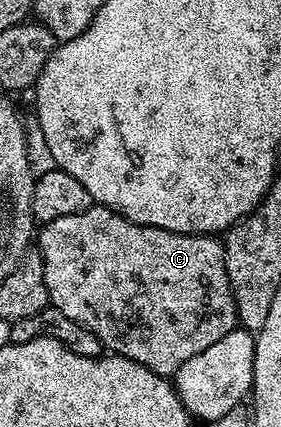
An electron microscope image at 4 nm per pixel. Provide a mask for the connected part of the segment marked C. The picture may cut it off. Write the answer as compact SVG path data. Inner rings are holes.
M93 205L82 213L74 213L70 217L58 217L58 221L43 224L38 231L38 246L42 253L42 261L46 265L46 289L49 304L57 307L62 313L66 313L66 317L70 317L70 321L78 321L78 325L90 329L90 333L94 333L94 337L98 337L109 352L133 359L138 365L146 365L146 369L150 369L154 373L165 377L174 376L176 371L182 368L184 361L189 361L190 357L202 353L204 349L209 348L210 345L238 327L236 302L232 296L230 281L226 273L224 245L217 236L183 235L150 225L138 225L134 221L123 219L110 207Z

